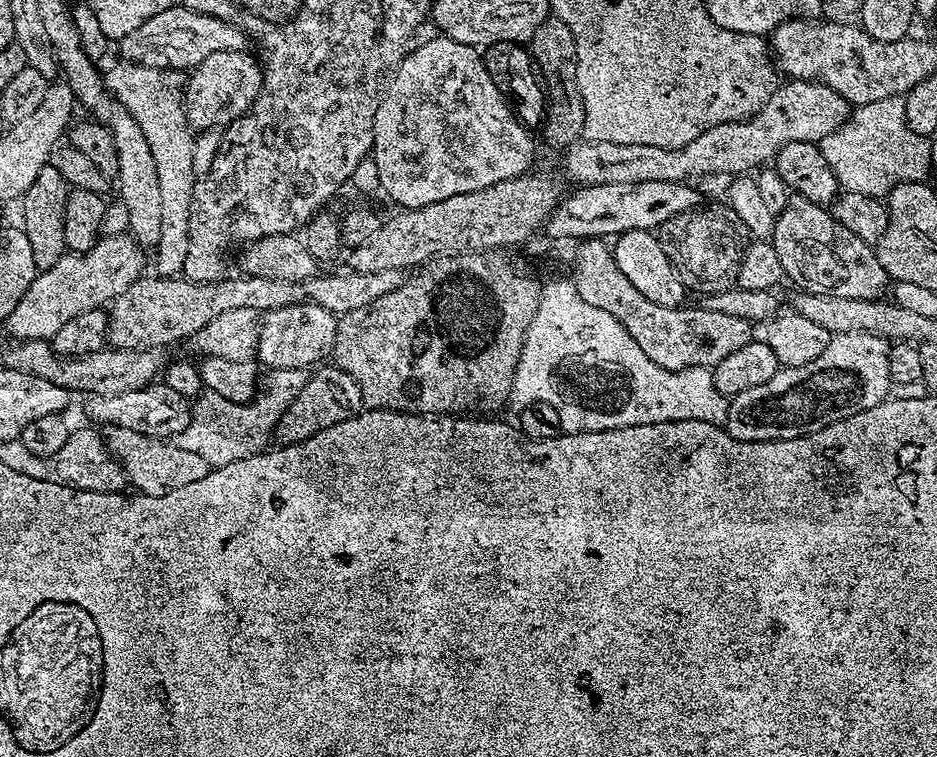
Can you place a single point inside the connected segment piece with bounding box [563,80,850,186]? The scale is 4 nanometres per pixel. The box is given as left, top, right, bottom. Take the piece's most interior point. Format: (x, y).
(801, 111)

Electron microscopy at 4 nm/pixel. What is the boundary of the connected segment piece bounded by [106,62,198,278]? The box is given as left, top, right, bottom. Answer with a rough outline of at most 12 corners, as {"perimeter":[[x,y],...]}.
{"perimeter":[[119,62],[111,95],[154,154],[162,201],[155,275],[190,247],[194,132],[186,76]]}

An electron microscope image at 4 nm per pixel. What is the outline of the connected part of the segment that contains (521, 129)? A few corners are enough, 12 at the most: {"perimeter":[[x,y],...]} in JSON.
{"perimeter":[[475,47],[409,51],[374,118],[411,210],[525,175],[532,136]]}

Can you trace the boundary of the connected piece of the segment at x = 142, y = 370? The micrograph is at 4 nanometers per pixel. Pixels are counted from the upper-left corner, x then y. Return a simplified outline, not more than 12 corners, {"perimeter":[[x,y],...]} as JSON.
{"perimeter":[[46,340],[3,367],[92,398],[142,390],[166,367],[158,348],[61,358]]}

